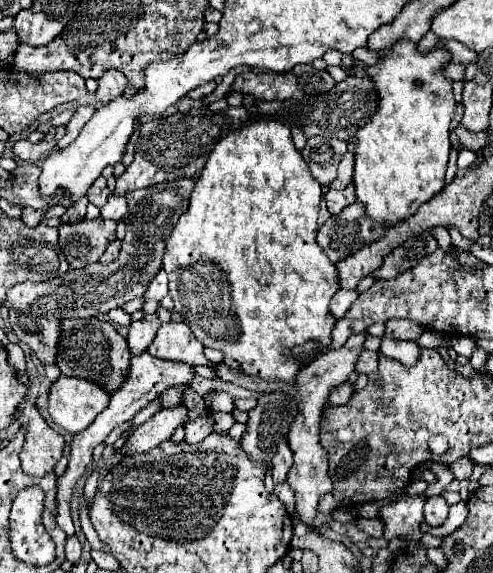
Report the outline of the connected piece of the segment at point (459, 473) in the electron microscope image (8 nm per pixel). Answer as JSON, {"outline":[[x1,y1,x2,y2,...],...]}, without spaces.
{"outline":[[464,457,464,459,458,459,450,465,452,473,456,479,470,479,472,475,472,469,474,469,474,463,470,463,470,457]]}

